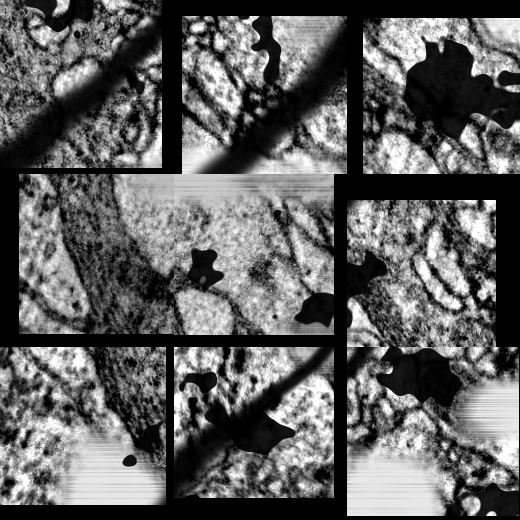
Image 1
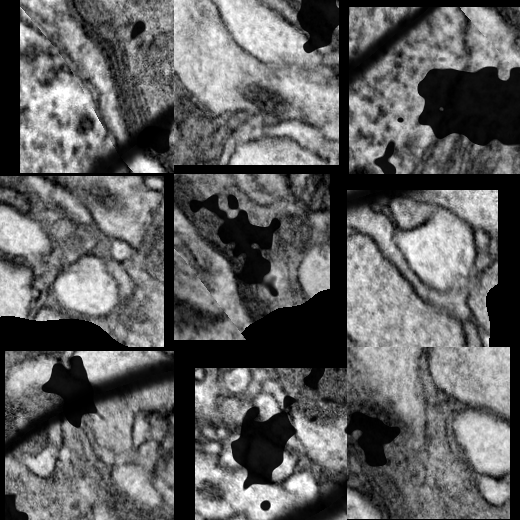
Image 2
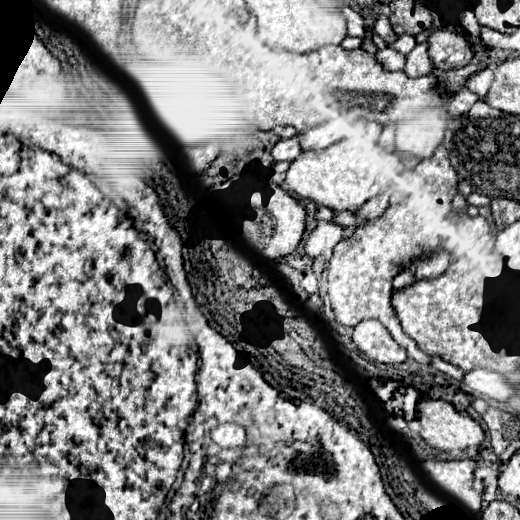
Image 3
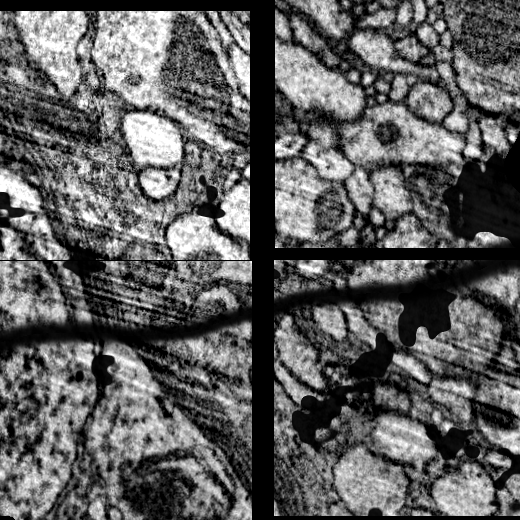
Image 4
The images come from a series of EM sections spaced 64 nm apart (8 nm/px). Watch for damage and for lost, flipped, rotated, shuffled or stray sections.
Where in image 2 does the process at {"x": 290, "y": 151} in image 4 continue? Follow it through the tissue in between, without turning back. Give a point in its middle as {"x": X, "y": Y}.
{"x": 252, "y": 130}

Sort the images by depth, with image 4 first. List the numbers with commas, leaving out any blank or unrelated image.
4, 1, 2, 3

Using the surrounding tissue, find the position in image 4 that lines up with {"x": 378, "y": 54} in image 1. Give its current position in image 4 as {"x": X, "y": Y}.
{"x": 366, "y": 331}

